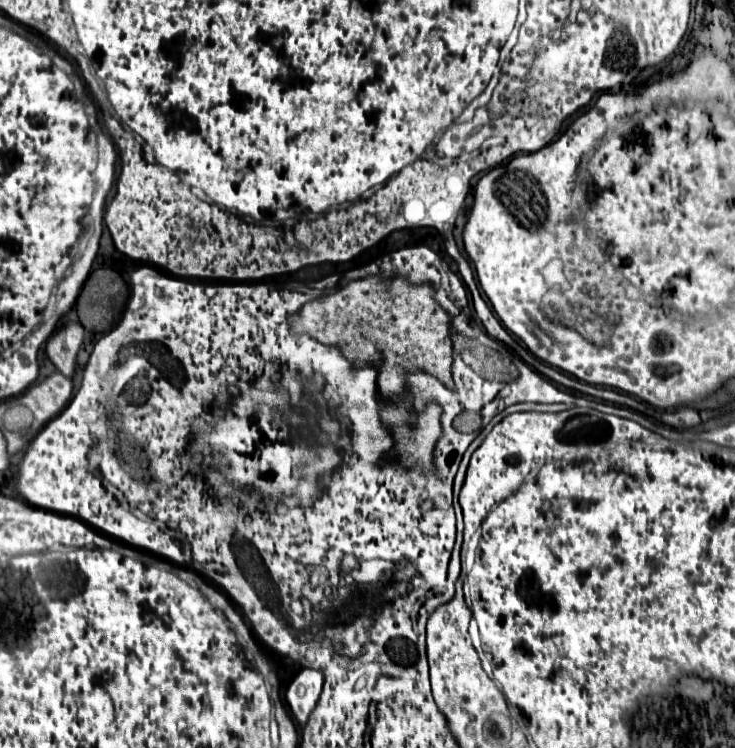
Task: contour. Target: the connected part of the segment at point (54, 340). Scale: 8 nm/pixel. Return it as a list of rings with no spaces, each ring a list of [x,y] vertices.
[[[67,323],[47,341],[45,351],[51,363],[57,367],[59,373],[63,373],[69,379],[75,373],[75,357],[81,343],[83,343],[83,327],[79,323]]]

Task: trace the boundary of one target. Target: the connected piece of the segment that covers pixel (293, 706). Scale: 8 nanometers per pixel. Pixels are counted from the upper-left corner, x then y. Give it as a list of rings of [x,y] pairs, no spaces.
[[[303,669],[287,689],[287,705],[299,725],[307,723],[307,717],[317,705],[323,687],[323,673],[317,669]]]

